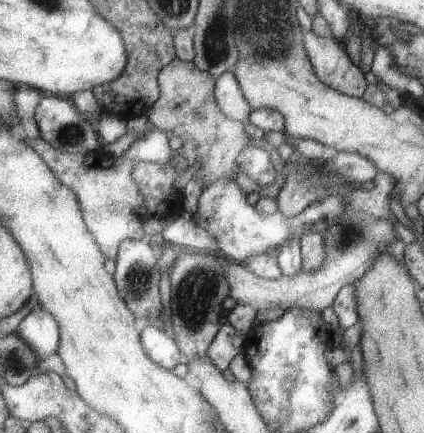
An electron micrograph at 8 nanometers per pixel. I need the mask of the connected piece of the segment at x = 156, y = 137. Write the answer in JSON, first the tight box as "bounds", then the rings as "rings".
{"bounds":[122,128,174,166],"rings":[[[155,128],[155,132],[149,138],[136,140],[122,157],[136,161],[152,161],[167,166],[173,158],[174,151],[169,146],[169,136],[166,131]]]}

